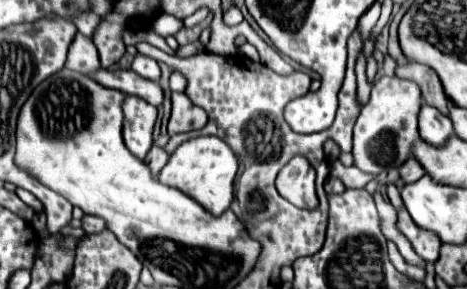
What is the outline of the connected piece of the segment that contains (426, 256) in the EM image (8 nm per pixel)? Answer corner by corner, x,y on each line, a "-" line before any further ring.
400,208
400,210
398,210
398,228
400,228
402,234
410,240
414,252
416,252
422,260
432,262
432,264
438,260
438,250
440,250
440,246
442,246
440,238
438,238
436,234
432,234
432,232
424,232
422,228
418,228
418,226
414,224
414,220
410,218
410,214
408,214
406,208

